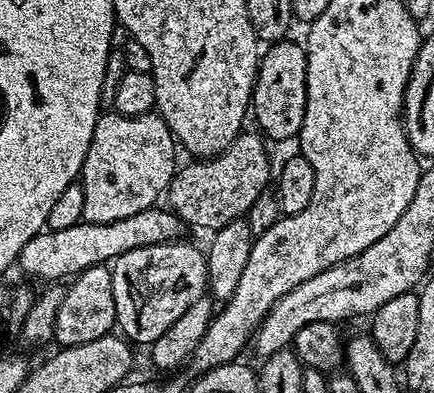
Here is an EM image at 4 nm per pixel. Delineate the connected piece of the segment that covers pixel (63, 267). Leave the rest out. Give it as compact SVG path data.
M155 206L132 214L132 218L120 218L116 222L103 224L80 223L68 226L68 230L43 230L24 242L24 250L18 252L16 261L30 276L42 282L66 282L88 270L94 264L109 265L128 250L140 250L144 246L169 244L183 239L182 219L169 207Z

